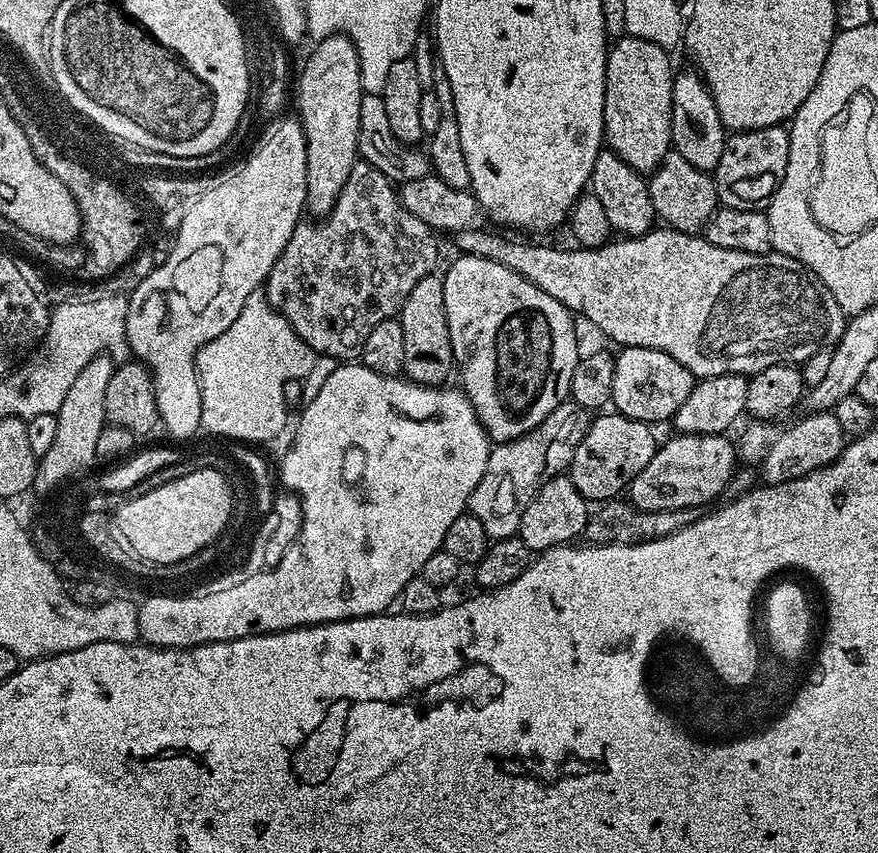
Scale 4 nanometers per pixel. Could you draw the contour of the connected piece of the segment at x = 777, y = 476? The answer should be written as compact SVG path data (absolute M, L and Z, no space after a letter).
M832 410L808 412L804 414L801 420L794 421L789 428L782 429L777 436L768 428L771 427L767 423L752 422L752 425L741 434L740 440L738 439L738 452L743 459L745 456L748 460L756 460L765 451L764 457L760 460L760 472L764 475L764 478L762 478L764 484L781 484L782 482L790 482L794 478L802 478L819 468L826 467L827 464L832 464L844 453L846 437L842 426L838 426L835 411Z

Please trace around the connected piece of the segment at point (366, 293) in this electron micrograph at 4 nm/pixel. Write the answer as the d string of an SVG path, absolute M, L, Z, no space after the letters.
M357 159L354 170L350 170L350 178L346 178L346 186L342 186L342 194L338 194L338 202L334 202L323 218L308 218L310 220L297 224L278 262L274 262L266 281L270 306L286 317L298 338L317 354L340 362L355 361L366 346L366 338L370 338L370 330L374 330L378 322L393 319L406 302L406 294L414 290L412 282L418 274L398 274L398 262L392 262L392 258L386 260L384 252L384 228L396 224L397 202L402 206L393 181L386 179L382 170Z

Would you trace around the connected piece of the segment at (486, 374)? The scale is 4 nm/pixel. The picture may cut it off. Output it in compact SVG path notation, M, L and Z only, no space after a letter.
M460 254L457 257L448 272L443 273L452 358L458 365L462 391L474 406L489 441L509 444L534 430L561 402L569 399L574 370L582 355L576 341L576 324L572 321L575 319L565 304L550 298L546 290L538 290L522 274L514 274L510 266L481 256Z

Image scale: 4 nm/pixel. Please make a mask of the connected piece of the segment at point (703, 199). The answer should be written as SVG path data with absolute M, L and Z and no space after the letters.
M674 150L669 151L655 172L651 173L648 189L657 217L676 232L703 233L718 207L715 179L709 173L690 166L690 162L686 162L686 158Z

